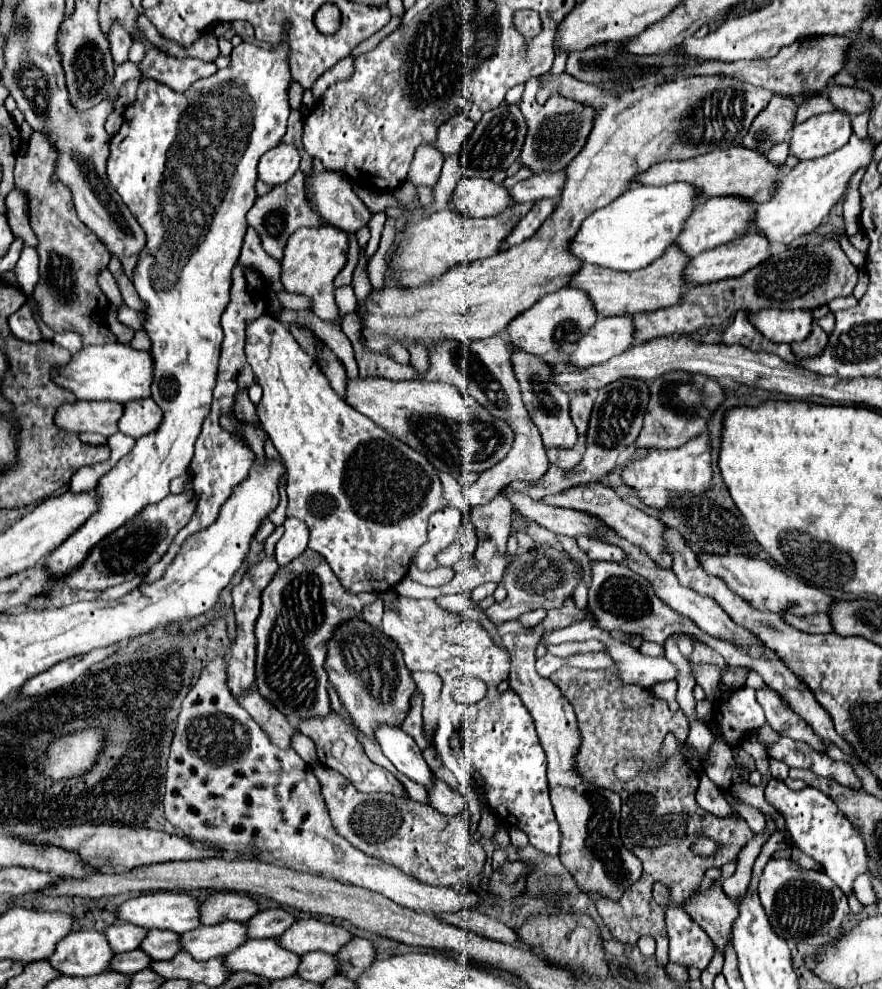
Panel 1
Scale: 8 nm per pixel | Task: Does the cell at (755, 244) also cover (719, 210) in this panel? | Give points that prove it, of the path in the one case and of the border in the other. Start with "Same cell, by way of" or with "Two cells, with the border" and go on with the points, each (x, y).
Two cells, with the border (692, 258), (705, 251), (713, 250), (715, 247), (720, 247), (725, 243), (730, 243), (732, 240), (738, 239), (740, 236), (755, 229)

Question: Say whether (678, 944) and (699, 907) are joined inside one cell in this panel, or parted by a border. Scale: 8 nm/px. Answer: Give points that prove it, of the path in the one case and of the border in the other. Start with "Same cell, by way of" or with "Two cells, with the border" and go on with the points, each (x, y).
Two cells, with the border (685, 902), (685, 911), (709, 935), (711, 941), (715, 944), (716, 950)

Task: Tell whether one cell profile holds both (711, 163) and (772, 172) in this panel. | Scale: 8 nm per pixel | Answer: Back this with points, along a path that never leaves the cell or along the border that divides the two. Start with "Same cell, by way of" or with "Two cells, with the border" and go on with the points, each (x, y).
Same cell, by way of (742, 168)

